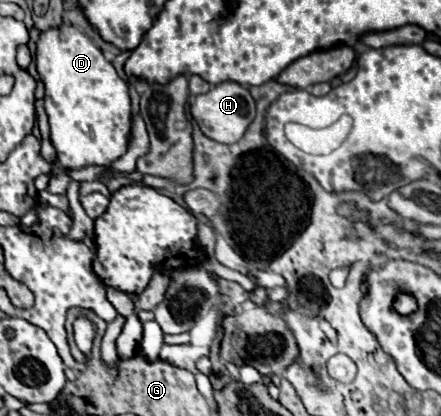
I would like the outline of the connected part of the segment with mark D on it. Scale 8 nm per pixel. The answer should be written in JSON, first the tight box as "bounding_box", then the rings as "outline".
{"bounding_box":[36,26,130,194],"outline":[[[58,26],[40,34],[36,66],[46,86],[44,108],[50,122],[50,142],[56,150],[48,192],[66,194],[70,170],[110,166],[126,154],[130,142],[130,94],[104,54],[74,26]]]}

